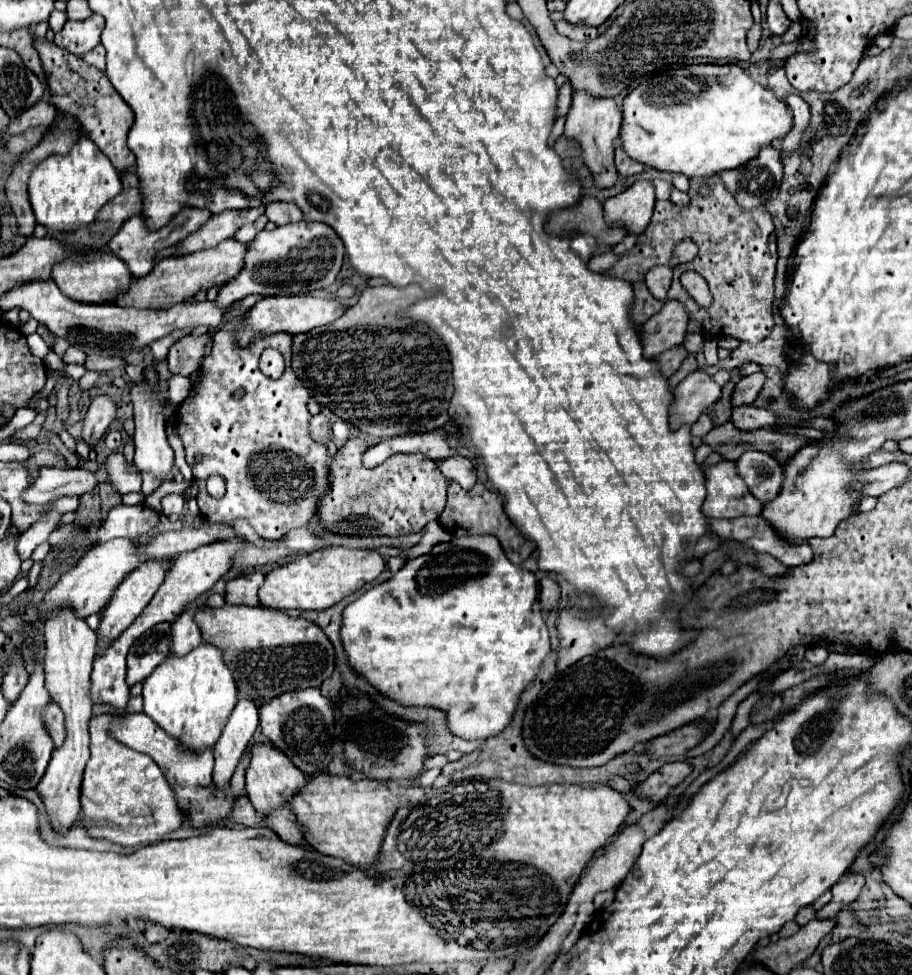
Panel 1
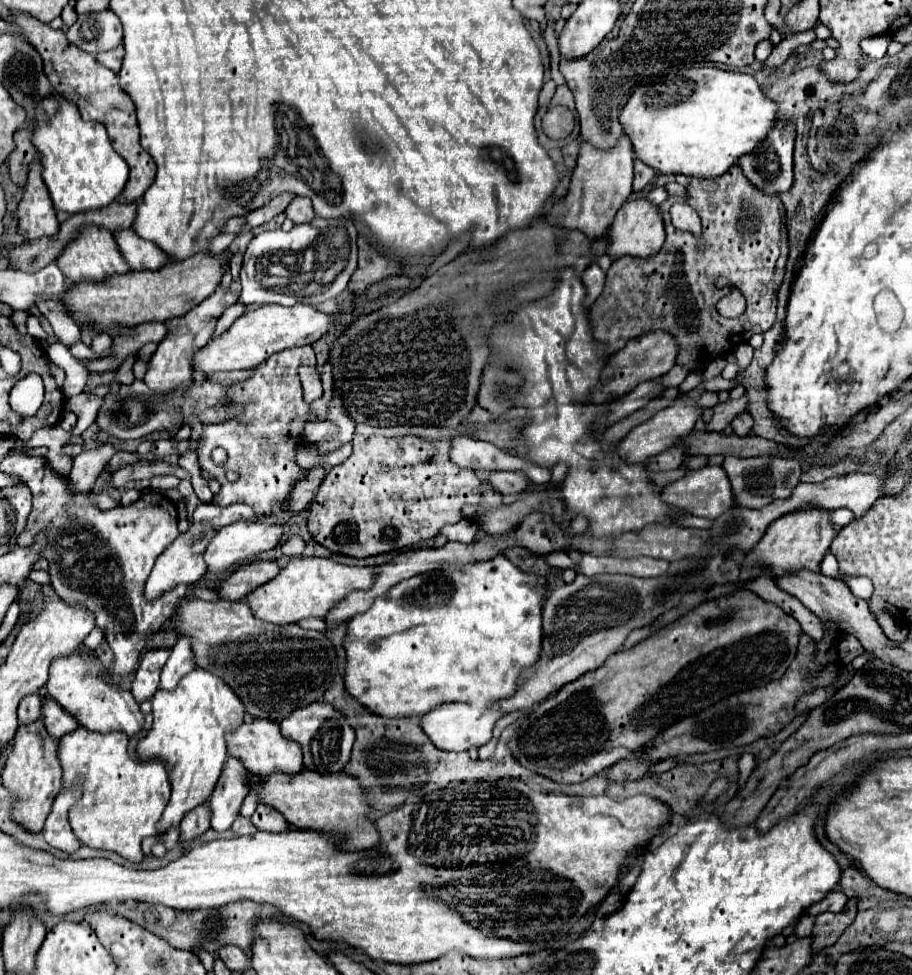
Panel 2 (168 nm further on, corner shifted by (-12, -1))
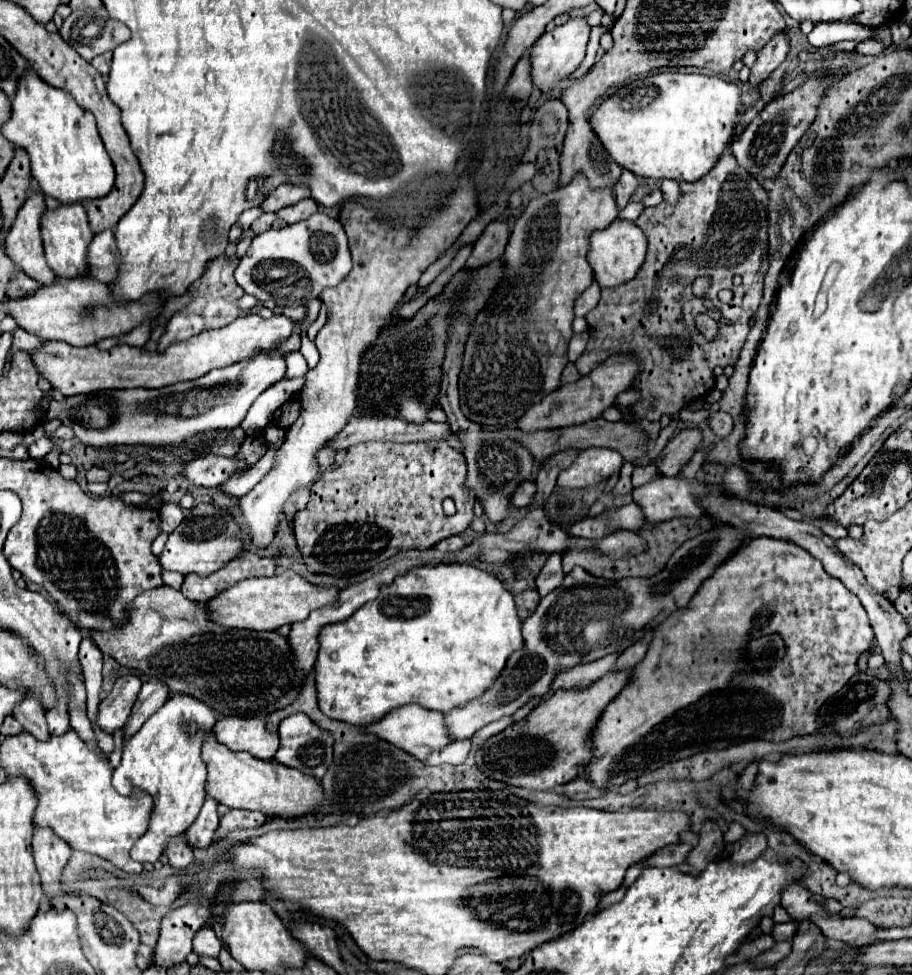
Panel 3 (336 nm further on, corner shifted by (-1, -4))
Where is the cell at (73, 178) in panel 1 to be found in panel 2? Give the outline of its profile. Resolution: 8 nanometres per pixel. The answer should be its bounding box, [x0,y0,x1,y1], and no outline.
[32,90,128,214]

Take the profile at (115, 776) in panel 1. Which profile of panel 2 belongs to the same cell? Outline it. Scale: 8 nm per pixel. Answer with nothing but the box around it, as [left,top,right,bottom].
[60,728,170,862]

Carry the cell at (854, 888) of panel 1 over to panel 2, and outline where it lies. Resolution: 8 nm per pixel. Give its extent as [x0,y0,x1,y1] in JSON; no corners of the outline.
[812,908,854,956]

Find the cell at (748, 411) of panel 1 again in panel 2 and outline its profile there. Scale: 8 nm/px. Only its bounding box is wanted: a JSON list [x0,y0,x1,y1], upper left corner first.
[732,412,754,436]

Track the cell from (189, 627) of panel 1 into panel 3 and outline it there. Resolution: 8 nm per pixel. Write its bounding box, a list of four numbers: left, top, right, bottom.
[125,681,169,739]

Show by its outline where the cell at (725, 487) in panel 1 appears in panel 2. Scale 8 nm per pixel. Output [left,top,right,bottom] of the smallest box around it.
[662,466,734,520]

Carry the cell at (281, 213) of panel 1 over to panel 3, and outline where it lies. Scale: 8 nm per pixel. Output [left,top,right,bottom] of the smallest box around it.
[277,199,317,223]

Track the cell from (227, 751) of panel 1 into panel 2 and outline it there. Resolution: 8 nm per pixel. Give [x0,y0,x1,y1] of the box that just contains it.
[208,756,248,832]

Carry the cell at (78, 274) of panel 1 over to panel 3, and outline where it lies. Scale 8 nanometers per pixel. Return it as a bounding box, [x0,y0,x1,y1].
[41,203,93,279]

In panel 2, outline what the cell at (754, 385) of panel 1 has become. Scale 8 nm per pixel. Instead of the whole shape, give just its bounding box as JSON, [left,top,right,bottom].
[706,394,748,432]

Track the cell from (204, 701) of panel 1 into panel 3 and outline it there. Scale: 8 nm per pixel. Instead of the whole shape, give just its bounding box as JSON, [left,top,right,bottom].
[113,693,217,863]

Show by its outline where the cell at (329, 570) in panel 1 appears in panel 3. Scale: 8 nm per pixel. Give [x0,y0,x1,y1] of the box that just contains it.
[207,569,339,631]

